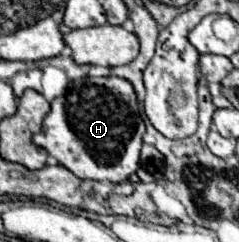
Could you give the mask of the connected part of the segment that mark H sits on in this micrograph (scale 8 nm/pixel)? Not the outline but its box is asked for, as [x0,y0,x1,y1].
[33,76,145,182]

